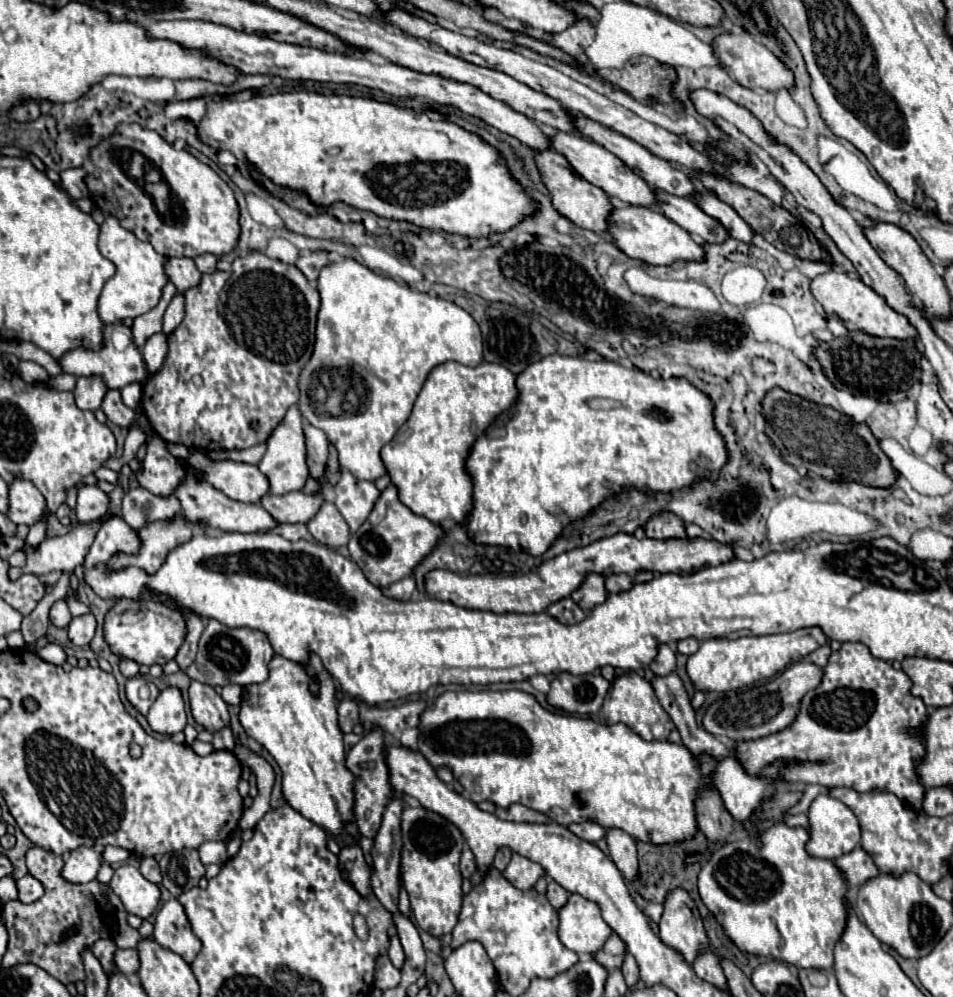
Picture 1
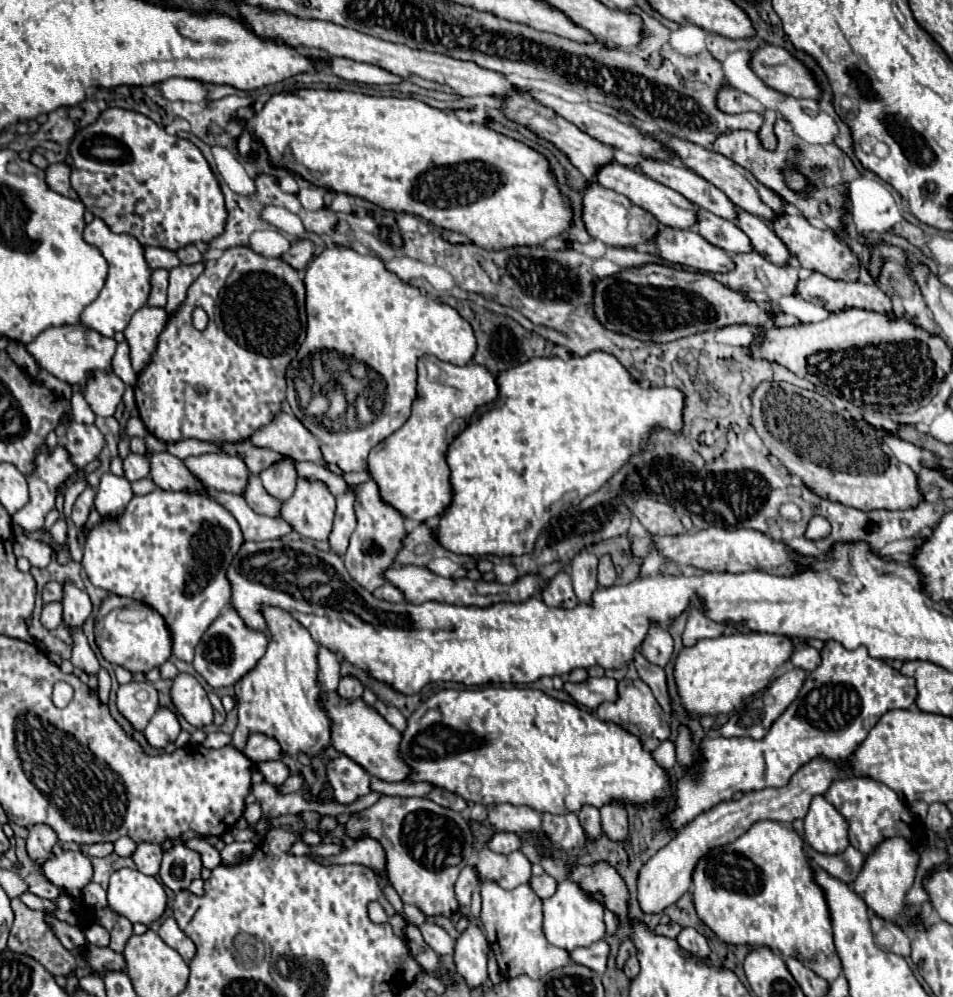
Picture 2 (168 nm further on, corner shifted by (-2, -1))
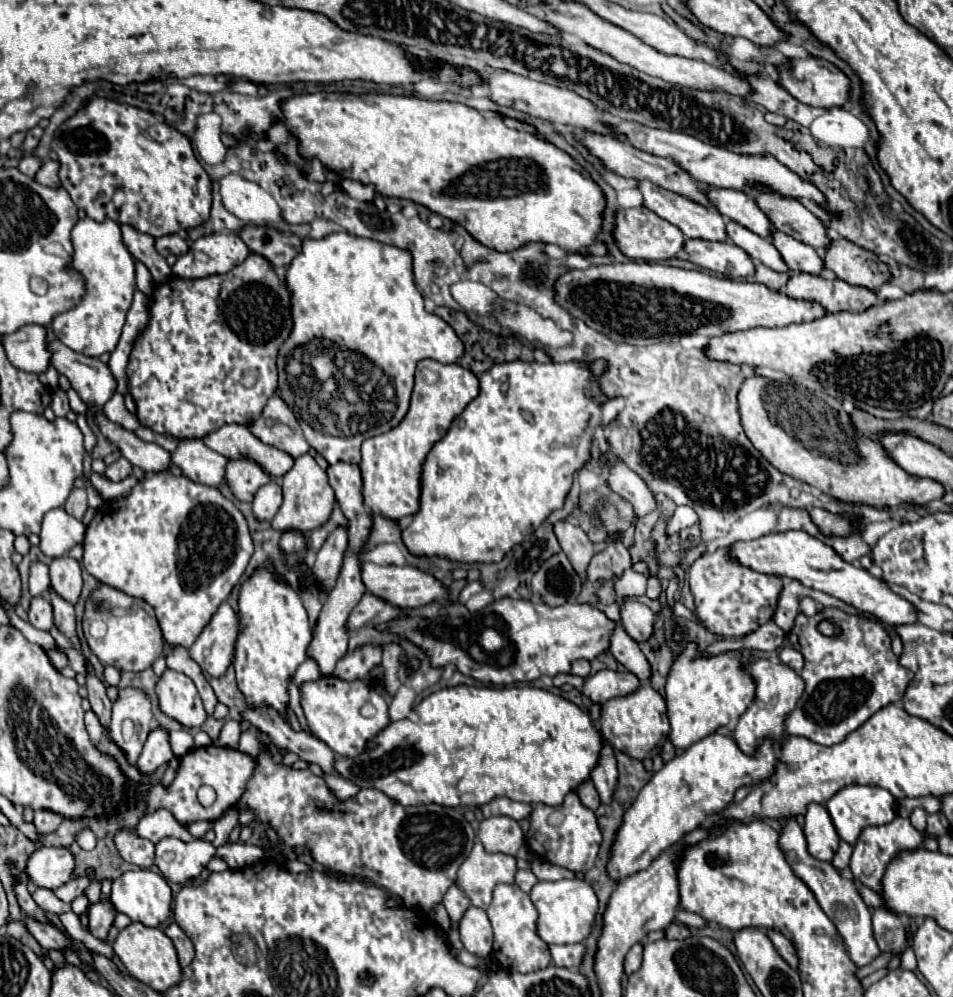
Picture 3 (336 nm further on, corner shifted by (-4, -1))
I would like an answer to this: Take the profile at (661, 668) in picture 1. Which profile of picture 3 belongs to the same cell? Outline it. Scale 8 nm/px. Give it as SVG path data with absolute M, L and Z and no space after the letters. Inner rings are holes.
M627 601L621 605L621 621L629 637L637 643L645 643L655 635L655 611L639 601Z

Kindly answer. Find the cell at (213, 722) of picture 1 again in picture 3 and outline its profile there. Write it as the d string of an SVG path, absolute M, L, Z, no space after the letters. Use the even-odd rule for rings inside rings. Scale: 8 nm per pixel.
M165 669L157 683L157 695L161 711L177 719L183 727L201 727L207 721L197 687L193 687L193 681L187 675Z

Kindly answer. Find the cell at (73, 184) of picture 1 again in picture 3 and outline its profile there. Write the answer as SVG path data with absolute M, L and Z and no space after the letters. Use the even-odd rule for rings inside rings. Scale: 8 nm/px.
M47 159L41 169L37 171L35 175L35 181L39 181L41 185L45 187L61 187L61 181L59 181L59 163L55 159Z

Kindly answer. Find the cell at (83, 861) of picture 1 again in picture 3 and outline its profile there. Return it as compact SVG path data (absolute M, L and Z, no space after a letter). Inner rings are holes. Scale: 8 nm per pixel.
M65 847L37 849L27 863L27 877L37 887L57 889L73 879L75 857Z

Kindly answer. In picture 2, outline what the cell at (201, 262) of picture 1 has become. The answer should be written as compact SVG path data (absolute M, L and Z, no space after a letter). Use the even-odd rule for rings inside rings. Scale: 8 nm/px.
M187 245L187 247L181 247L175 251L175 255L179 257L181 263L185 265L191 265L191 263L199 263L203 259L203 253L199 251L197 245Z

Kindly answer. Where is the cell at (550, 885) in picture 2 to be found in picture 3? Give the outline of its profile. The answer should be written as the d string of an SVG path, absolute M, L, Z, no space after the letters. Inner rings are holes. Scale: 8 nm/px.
M519 869L517 875L515 875L515 883L517 883L525 893L529 893L537 881L539 881L539 879L535 877L533 871L523 871L523 869Z

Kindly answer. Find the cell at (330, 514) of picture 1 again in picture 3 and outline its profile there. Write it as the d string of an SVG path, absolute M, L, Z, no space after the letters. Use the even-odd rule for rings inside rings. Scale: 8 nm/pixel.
M301 455L295 459L293 469L281 479L283 485L283 505L277 511L277 515L271 519L271 527L275 531L315 531L321 525L325 525L333 513L333 505L335 505L335 495L333 489L329 487L327 475L325 471L315 463L315 459L311 455Z

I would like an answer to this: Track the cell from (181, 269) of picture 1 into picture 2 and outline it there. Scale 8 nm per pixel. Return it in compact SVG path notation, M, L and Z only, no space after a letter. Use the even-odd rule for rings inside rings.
M143 247L143 255L151 269L159 269L159 267L173 269L179 265L179 259L175 259L175 253L163 247Z

